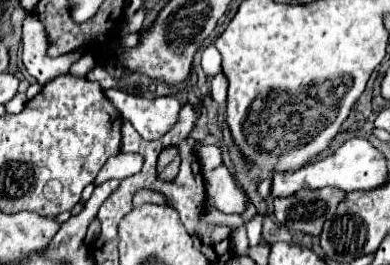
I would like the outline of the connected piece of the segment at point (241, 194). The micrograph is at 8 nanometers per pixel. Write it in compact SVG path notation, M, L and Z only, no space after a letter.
M225 165L205 171L205 187L207 187L207 195L211 199L211 207L215 207L221 213L235 213L235 215L243 215L249 203L247 193L235 183L233 175L227 171Z

